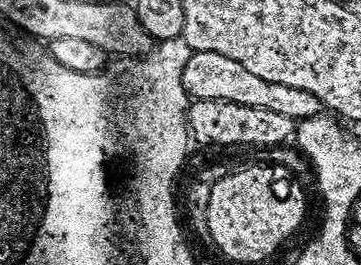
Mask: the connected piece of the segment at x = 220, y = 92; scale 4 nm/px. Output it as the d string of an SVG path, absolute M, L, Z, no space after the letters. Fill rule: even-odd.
M193 52L187 66L183 66L181 81L193 100L222 100L243 106L259 106L259 110L287 114L287 118L294 122L310 120L323 108L315 94L307 94L307 90L295 90L295 86L283 86L279 82L267 82L267 78L251 74L243 62L235 62L235 58L223 58L223 54L214 52Z

